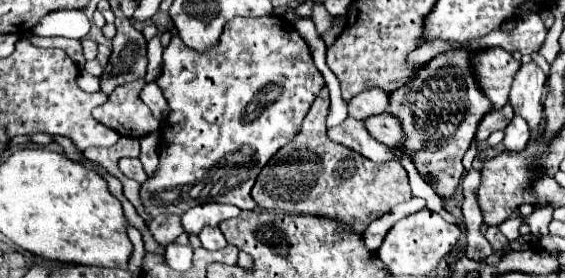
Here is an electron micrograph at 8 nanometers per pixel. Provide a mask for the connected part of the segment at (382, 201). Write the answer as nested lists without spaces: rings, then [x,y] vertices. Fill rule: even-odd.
[[[325,87],[303,119],[297,137],[281,147],[275,157],[271,157],[271,161],[261,169],[251,197],[265,211],[329,217],[345,225],[349,231],[361,235],[373,219],[385,215],[391,207],[411,199],[409,177],[399,161],[373,163],[367,157],[339,143],[333,143],[327,137],[325,129],[327,109],[329,91]],[[293,151],[301,151],[301,155],[293,157]]]

